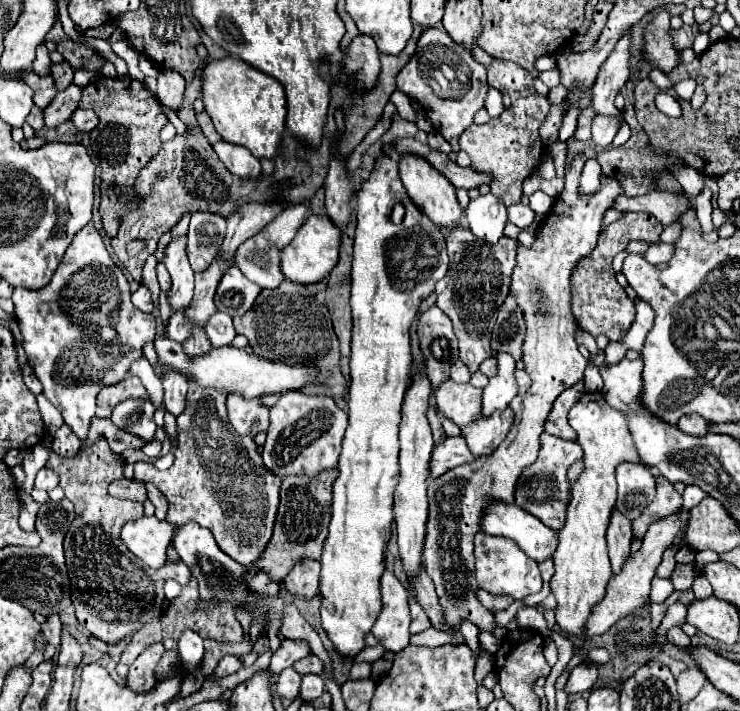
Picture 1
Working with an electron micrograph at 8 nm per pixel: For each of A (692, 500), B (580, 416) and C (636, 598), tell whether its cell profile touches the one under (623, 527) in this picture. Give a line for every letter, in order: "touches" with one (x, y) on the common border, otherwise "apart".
A: apart
B: touches (606, 541)
C: touches (622, 564)

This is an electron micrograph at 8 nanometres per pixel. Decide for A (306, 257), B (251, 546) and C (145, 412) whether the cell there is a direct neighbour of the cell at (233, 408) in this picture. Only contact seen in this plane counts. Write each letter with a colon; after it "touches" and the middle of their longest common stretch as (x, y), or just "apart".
A: apart
B: touches (231, 423)
C: apart

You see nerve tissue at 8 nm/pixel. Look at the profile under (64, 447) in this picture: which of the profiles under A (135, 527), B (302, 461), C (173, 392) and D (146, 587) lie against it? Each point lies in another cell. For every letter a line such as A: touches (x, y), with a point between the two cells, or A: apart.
A: apart
B: apart
C: apart
D: touches (65, 456)

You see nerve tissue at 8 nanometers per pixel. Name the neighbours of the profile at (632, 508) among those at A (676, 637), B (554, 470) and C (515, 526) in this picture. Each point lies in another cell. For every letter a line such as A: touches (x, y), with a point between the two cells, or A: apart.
A: apart
B: apart
C: apart

